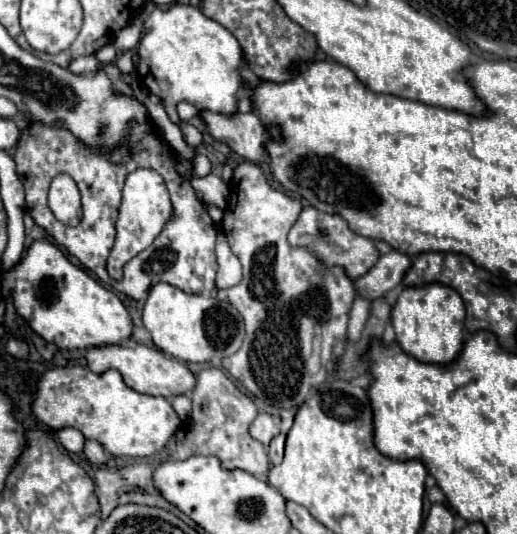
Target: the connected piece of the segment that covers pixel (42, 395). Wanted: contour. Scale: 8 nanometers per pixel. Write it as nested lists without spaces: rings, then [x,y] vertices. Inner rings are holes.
[[[80,364],[70,368],[50,368],[38,378],[38,386],[32,398],[32,412],[40,422],[44,422],[52,430],[60,430],[64,426],[78,428],[88,440],[96,440],[108,450],[112,456],[132,456],[132,458],[144,458],[160,448],[166,446],[170,436],[180,428],[180,420],[176,418],[176,412],[172,410],[170,402],[166,398],[146,396],[132,388],[128,388],[122,380],[122,376],[116,370],[108,370],[104,374],[96,374],[90,368],[84,368]]]

